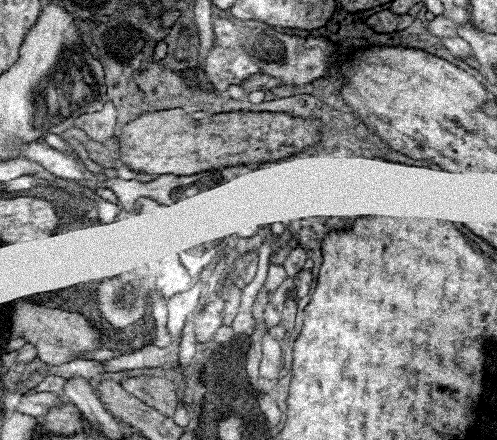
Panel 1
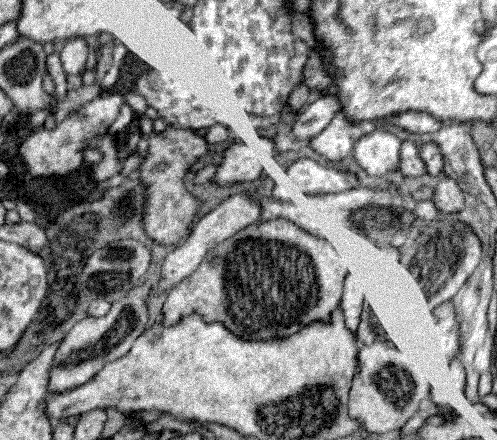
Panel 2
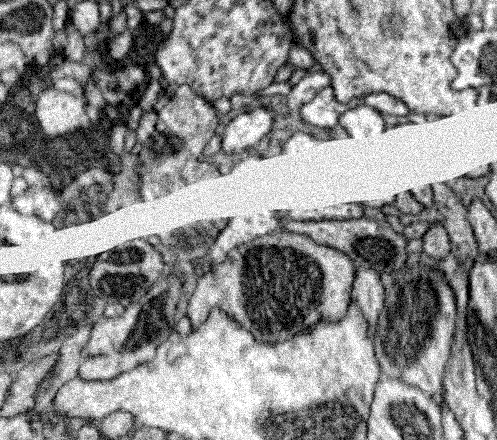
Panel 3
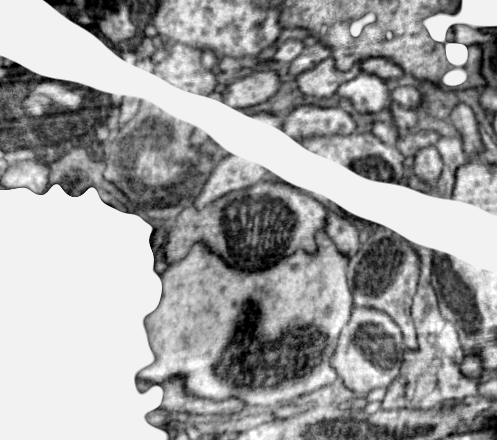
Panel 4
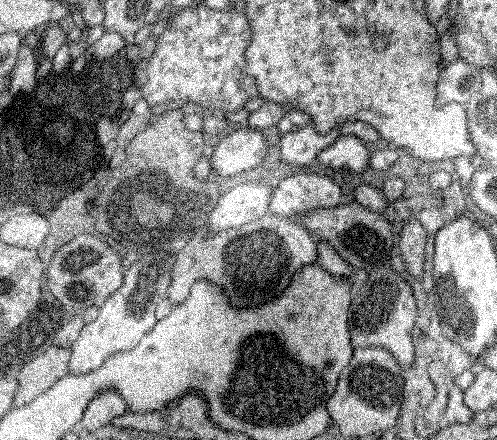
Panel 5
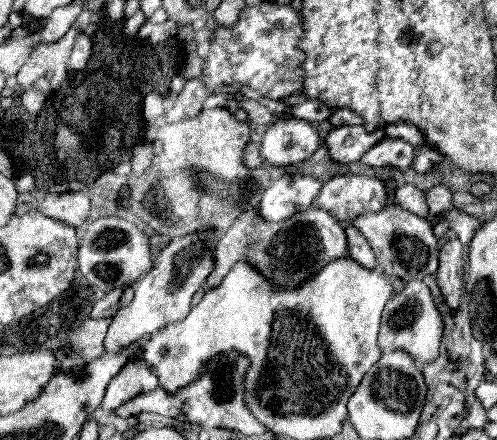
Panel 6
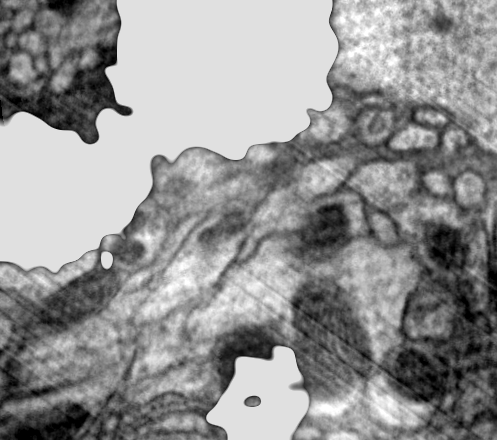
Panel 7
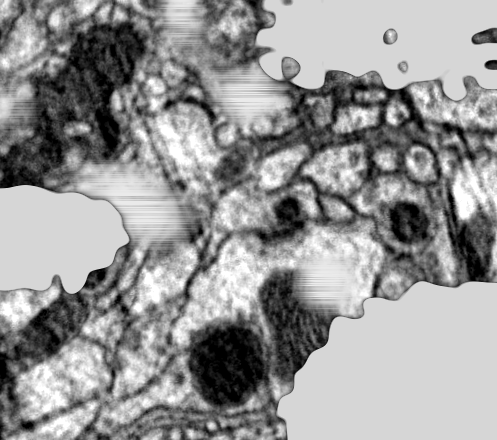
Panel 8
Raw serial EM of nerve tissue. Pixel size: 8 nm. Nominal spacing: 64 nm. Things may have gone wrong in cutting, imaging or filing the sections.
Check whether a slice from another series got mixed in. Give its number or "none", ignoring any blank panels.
1

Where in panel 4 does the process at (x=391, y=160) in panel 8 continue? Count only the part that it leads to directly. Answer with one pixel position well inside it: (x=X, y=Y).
(x=388, y=133)

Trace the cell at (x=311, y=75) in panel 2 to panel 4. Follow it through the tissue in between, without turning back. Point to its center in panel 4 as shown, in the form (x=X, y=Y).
(x=289, y=34)

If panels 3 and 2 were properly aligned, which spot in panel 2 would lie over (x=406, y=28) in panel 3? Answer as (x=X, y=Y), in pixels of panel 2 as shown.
(x=436, y=27)

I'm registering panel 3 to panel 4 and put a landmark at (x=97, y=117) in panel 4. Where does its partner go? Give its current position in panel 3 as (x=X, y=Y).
(x=114, y=129)

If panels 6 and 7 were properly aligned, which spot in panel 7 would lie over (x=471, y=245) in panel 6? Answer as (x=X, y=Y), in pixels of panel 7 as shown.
(x=496, y=232)

